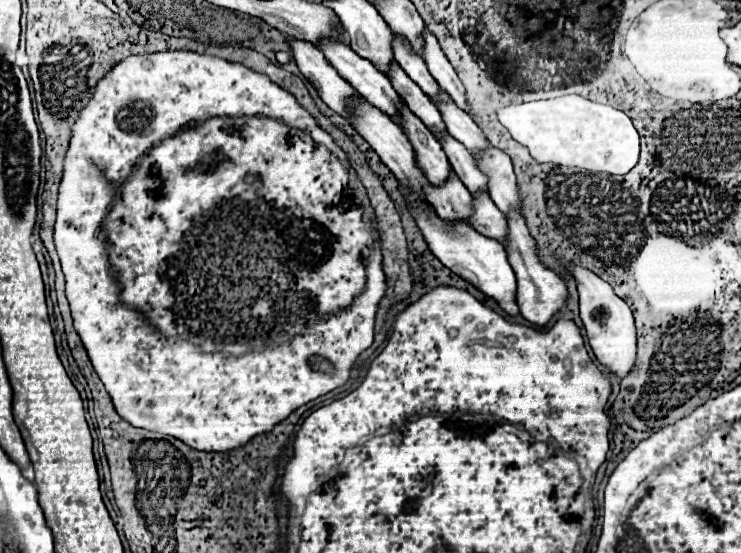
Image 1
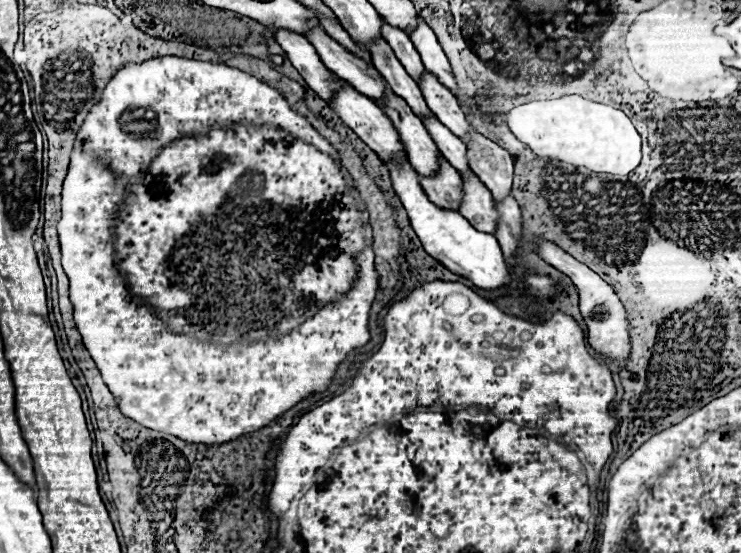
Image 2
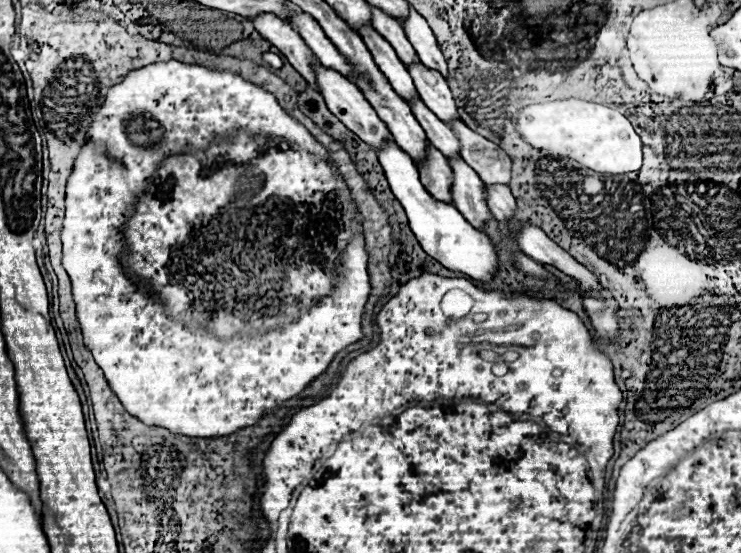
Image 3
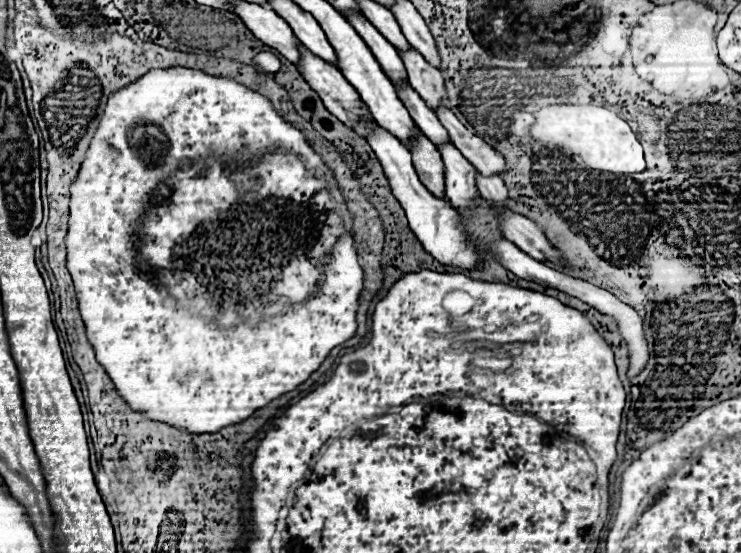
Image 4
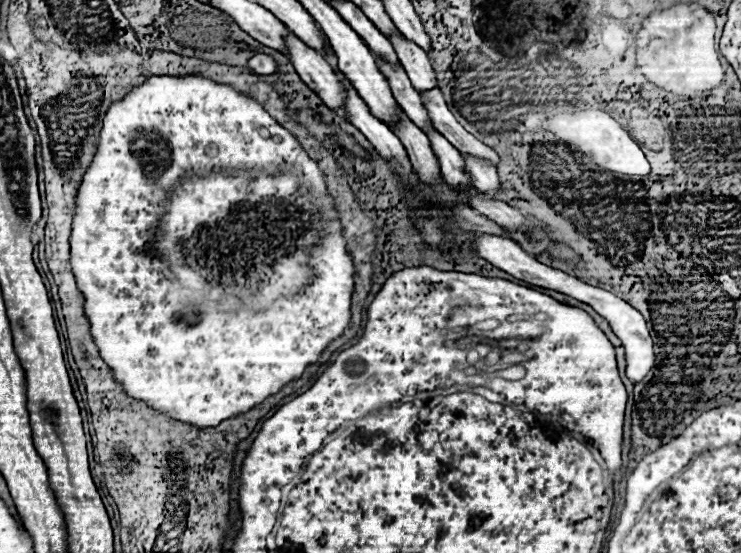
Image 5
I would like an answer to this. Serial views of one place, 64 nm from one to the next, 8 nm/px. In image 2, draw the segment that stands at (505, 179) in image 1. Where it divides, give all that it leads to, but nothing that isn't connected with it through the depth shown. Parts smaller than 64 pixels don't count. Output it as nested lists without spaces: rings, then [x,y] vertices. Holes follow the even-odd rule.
[[[472,132],[466,142],[466,158],[476,176],[490,188],[494,198],[504,198],[512,190],[512,156],[492,140]]]

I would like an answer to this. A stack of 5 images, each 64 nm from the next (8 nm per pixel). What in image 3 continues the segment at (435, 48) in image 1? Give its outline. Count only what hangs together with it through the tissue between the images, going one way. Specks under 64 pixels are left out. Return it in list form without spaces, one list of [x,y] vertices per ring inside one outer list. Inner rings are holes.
[[[410,6],[408,8],[408,16],[402,22],[404,30],[406,30],[406,38],[410,40],[410,44],[414,46],[418,58],[422,62],[426,62],[426,66],[430,66],[432,70],[442,72],[444,76],[448,76],[448,66],[446,60],[436,44],[436,38],[430,30],[430,26],[426,24],[426,20]]]

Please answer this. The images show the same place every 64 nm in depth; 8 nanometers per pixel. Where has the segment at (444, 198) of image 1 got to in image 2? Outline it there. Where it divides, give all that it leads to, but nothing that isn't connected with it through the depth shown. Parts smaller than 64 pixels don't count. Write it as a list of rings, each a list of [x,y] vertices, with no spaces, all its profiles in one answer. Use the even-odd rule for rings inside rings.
[[[440,156],[440,168],[432,176],[420,178],[422,188],[426,190],[428,198],[446,210],[458,210],[462,188],[460,188],[460,174],[446,162],[446,158]]]

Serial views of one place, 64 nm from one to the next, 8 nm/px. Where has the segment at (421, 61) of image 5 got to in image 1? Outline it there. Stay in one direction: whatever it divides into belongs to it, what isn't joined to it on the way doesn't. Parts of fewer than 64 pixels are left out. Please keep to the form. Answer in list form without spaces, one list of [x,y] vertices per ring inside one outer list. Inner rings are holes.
[[[444,90],[438,92],[438,100],[432,100],[432,104],[440,110],[446,130],[454,138],[458,138],[470,152],[478,152],[488,146],[488,140],[482,134],[482,130],[474,124],[474,120],[464,110],[460,110],[454,104],[454,100]]]

